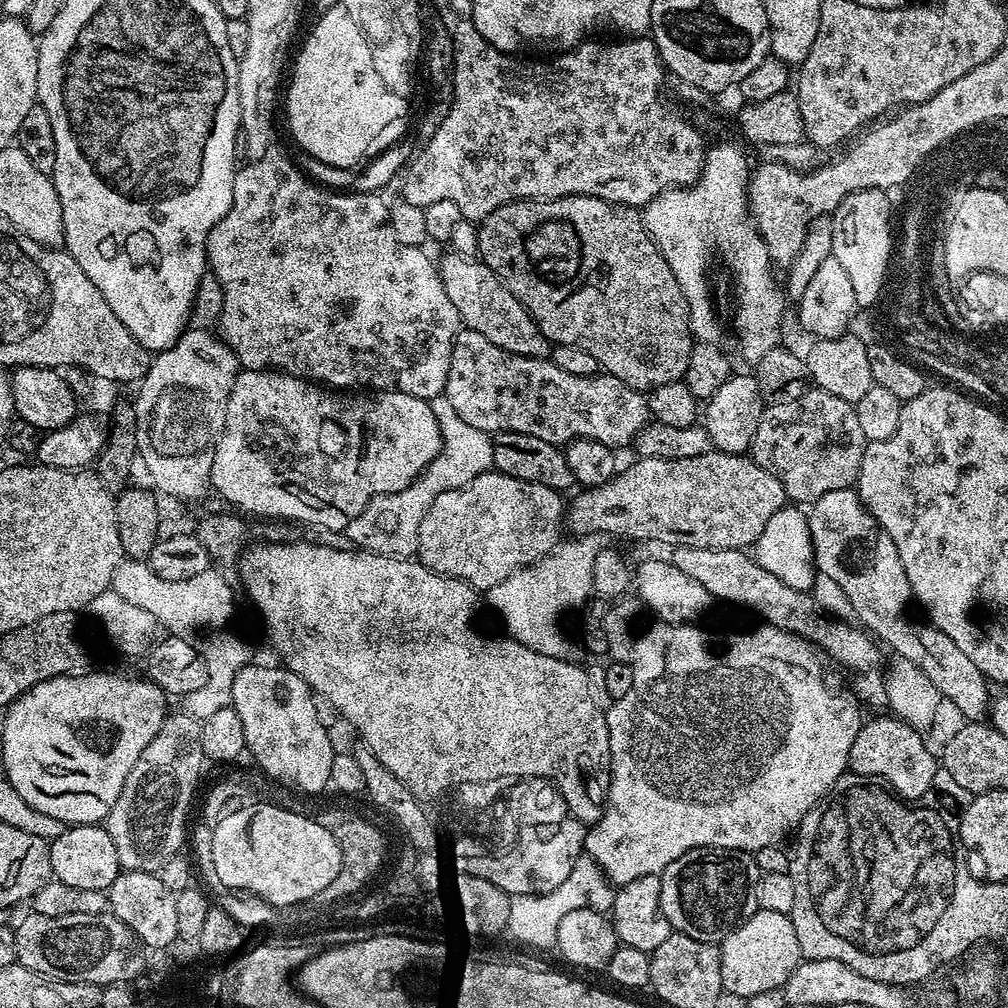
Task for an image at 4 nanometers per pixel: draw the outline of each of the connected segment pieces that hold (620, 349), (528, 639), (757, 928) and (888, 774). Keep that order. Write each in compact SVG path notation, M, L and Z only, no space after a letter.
M559 196L557 200L511 200L508 204L498 206L477 227L479 259L495 276L506 285L510 294L522 302L522 306L534 318L538 330L553 345L565 344L578 346L598 358L601 369L607 375L626 382L626 386L637 388L645 394L658 386L666 386L666 382L683 380L686 366L690 362L690 350L694 343L692 323L688 321L688 300L682 294L682 286L678 286L678 278L674 278L674 270L666 262L666 258L658 250L652 236L646 230L641 213L625 204L612 204L609 200L593 196Z
M599 535L565 539L541 560L519 568L493 588L487 589L488 604L500 615L504 623L503 631L538 654L575 661L576 648L560 629L560 608L568 608L575 600L584 600L590 596L594 558L602 547L600 540Z
M774 910L755 912L719 945L722 962L722 986L730 997L747 998L766 990L783 988L802 959L798 934L794 934L789 914L774 914Z
M895 715L880 716L877 720L865 719L861 723L858 734L854 738L854 746L850 746L850 758L848 766L851 775L866 776L869 778L879 778L899 799L905 802L920 802L927 792L933 791L932 783L936 777L938 760L932 757L932 752L928 749L925 737L917 732L915 728L909 726L905 720L897 718Z

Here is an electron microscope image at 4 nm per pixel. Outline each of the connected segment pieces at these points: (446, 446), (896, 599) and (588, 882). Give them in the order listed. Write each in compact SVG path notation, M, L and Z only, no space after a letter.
M443 394L431 401L431 406L442 434L440 453L434 462L426 465L424 473L415 482L406 486L406 490L382 494L371 500L362 514L358 514L358 518L354 518L354 522L350 522L346 529L349 545L379 556L411 557L416 551L418 530L422 526L422 518L426 518L426 510L430 510L430 502L434 502L434 498L446 490L466 486L466 482L492 468L492 436L470 426L470 422L462 422L462 418L458 418L458 413L454 411L454 406L450 406Z
M855 487L850 488L843 488L842 490L830 490L830 494L822 494L822 498L818 498L813 502L813 504L807 509L806 512L807 518L808 518L808 525L810 526L810 534L812 535L812 559L814 561L814 568L816 572L821 572L822 574L827 574L830 578L834 578L834 582L838 582L838 586L842 586L842 594L846 594L846 598L850 602L850 606L852 607L852 616L855 617L855 619L858 621L859 627L861 629L867 630L877 641L880 641L883 645L889 644L890 647L893 648L894 651L897 653L895 654L897 657L900 657L903 660L910 660L913 664L916 664L918 666L918 670L922 670L922 674L926 674L926 678L930 678L930 682L934 682L934 686L937 688L937 690L940 691L941 697L945 701L948 700L950 703L953 704L954 707L957 708L958 711L961 712L962 715L964 715L963 719L968 722L980 722L985 719L989 715L990 712L990 695L988 696L988 688L990 689L989 681L985 680L984 675L982 674L982 670L978 670L978 666L974 666L974 662L970 662L970 658L966 658L966 654L963 652L963 650L958 650L958 646L954 646L954 642L951 640L951 638L946 638L946 634L942 634L942 630L938 630L929 622L927 619L919 618L920 620L915 620L914 617L911 616L910 613L908 613L908 600L910 604L910 589L908 586L908 579L906 578L906 570L902 570L902 558L898 558L898 550L894 546L894 542L890 542L890 534L886 534L886 530L882 530L882 526L877 522L877 520L869 514L864 509L864 503L860 500L860 494L856 491Z
M581 858L572 865L570 874L566 874L566 882L554 890L541 896L512 896L509 899L510 914L508 915L507 931L512 932L516 940L529 944L532 948L551 949L556 942L558 922L570 910L593 908L596 912L607 913L612 907L616 893L607 876L590 858Z

